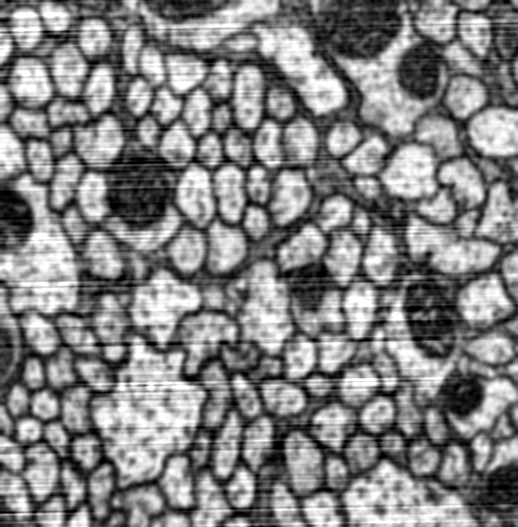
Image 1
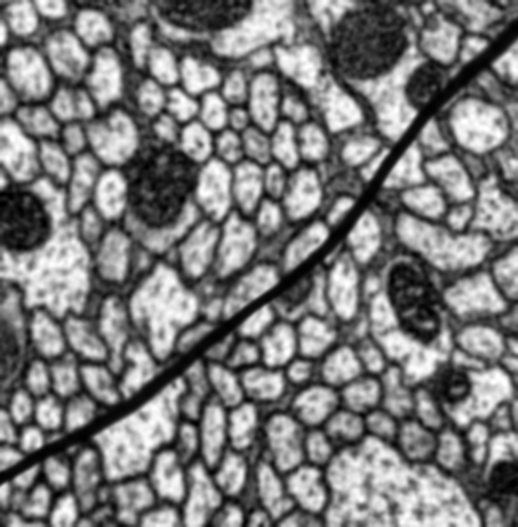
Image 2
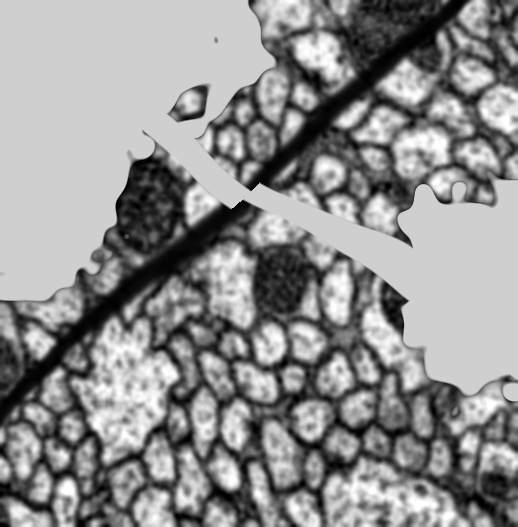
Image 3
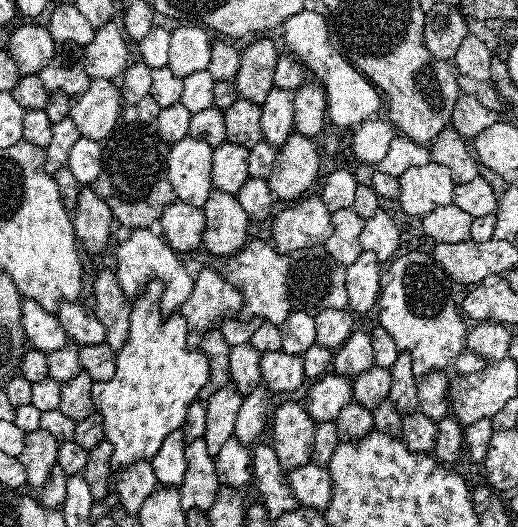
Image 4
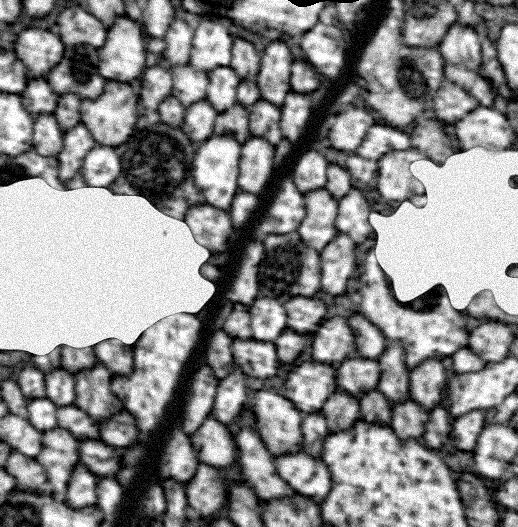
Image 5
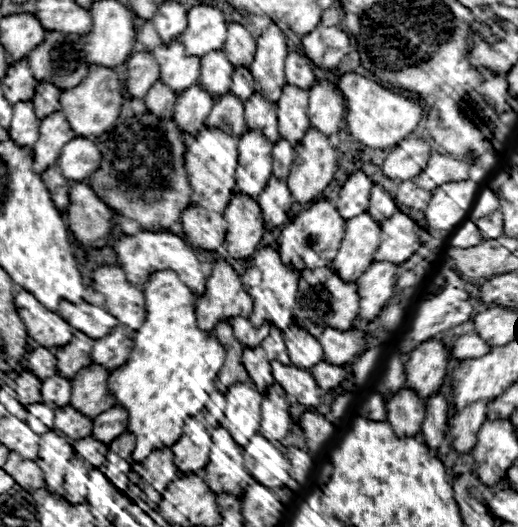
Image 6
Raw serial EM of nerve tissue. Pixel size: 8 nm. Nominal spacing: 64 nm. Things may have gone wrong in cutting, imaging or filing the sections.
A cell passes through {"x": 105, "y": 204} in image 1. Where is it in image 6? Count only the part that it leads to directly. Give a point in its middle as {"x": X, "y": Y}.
{"x": 81, "y": 157}

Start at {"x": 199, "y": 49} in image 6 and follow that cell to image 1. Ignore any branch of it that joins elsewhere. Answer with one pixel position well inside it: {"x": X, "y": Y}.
{"x": 185, "y": 71}

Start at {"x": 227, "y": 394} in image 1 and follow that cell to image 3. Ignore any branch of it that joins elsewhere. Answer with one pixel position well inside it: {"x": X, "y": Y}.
{"x": 184, "y": 350}

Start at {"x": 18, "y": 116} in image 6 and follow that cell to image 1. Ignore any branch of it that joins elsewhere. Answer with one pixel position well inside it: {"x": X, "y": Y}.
{"x": 41, "y": 159}

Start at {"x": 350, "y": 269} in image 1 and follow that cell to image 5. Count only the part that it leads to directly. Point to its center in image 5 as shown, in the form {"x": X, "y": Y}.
{"x": 319, "y": 227}

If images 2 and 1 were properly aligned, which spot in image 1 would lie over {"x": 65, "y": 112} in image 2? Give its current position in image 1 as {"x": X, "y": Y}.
{"x": 58, "y": 108}

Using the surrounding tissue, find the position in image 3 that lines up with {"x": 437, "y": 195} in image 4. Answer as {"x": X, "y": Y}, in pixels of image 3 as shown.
{"x": 440, "y": 160}

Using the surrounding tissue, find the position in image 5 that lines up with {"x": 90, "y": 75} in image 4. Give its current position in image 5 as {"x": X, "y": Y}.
{"x": 104, "y": 85}

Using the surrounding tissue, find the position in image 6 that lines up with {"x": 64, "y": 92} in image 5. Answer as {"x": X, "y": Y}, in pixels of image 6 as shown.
{"x": 44, "y": 87}

